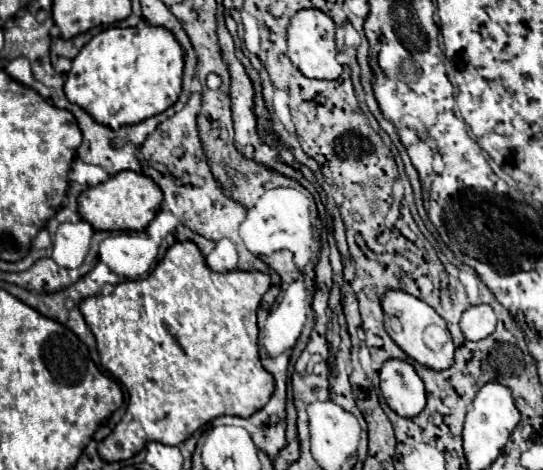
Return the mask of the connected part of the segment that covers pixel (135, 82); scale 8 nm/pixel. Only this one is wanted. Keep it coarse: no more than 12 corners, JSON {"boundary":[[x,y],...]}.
{"boundary":[[146,21],[108,27],[64,93],[120,129],[180,95],[182,49]]}

